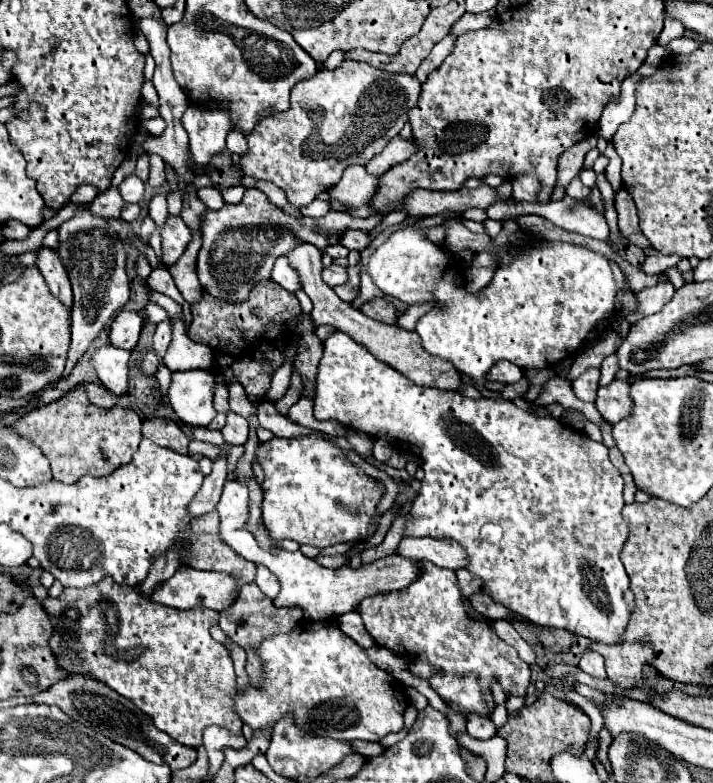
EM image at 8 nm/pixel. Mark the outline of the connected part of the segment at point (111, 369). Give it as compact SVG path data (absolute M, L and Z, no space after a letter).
M107 345L97 349L91 361L103 387L115 393L117 397L125 395L129 387L129 357L131 357L131 351L123 351L113 345Z

